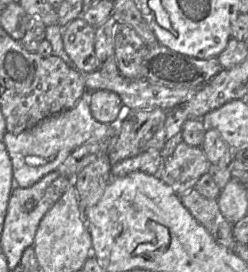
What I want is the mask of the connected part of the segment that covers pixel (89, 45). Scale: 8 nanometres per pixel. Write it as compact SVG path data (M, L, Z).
M81 17L71 21L62 32L65 52L81 73L97 71L98 60L95 54L96 28Z

